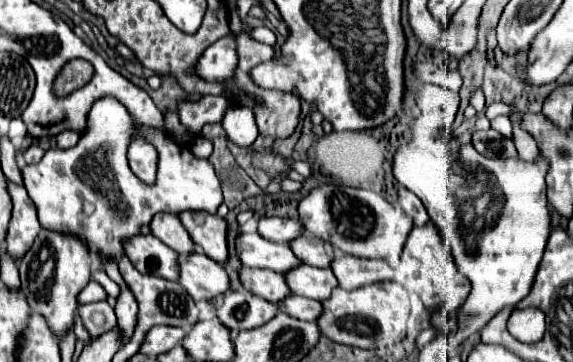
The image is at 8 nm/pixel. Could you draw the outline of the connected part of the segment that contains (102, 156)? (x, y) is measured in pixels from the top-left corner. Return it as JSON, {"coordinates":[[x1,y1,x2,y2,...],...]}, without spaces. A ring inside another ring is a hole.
{"coordinates":[[110,96,98,98,88,114,86,130,74,148,52,148,38,164,22,166,24,188,36,204,38,220,44,228,76,234,88,242,92,252,116,258,122,252,122,240,138,234,140,226,148,224,156,212,204,210,216,214,222,204,222,190,210,160,196,158,190,146,178,144,164,130,148,130,146,138,158,150,156,182,148,186,128,166,126,152,132,130,134,118,130,118,126,106,120,106]]}

